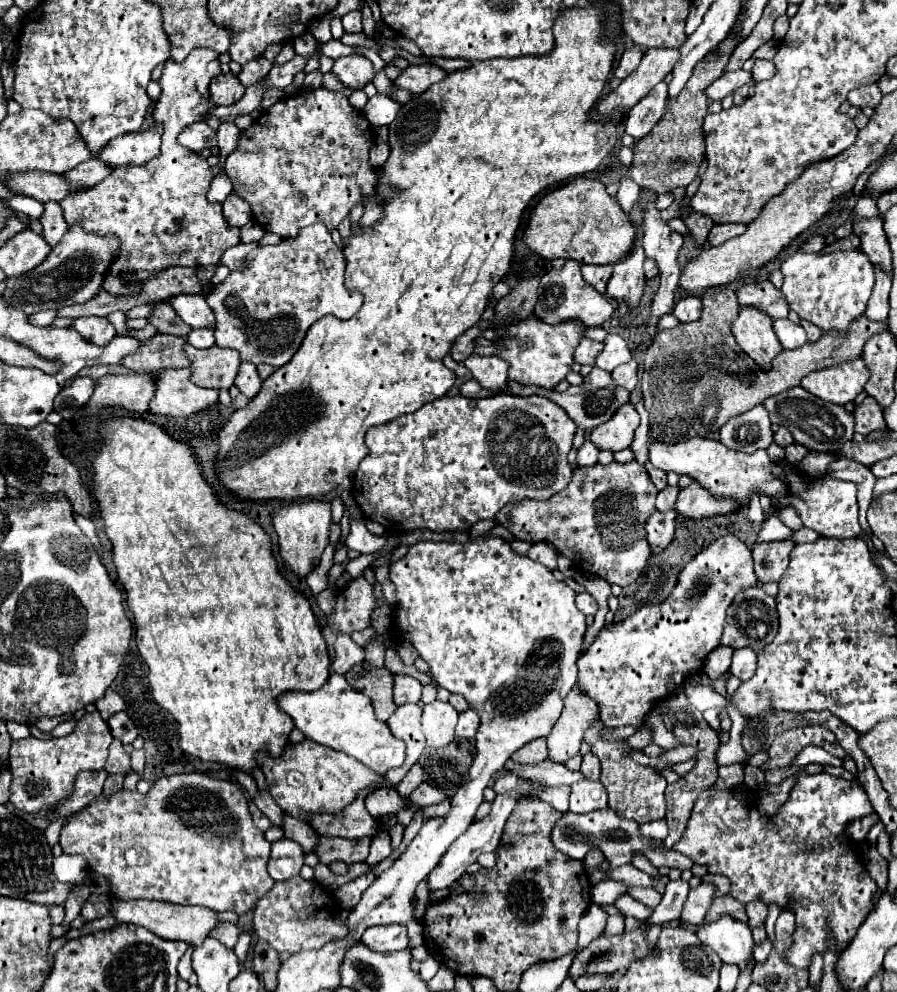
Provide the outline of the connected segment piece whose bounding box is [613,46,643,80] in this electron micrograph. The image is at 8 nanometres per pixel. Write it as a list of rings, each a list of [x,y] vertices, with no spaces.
[[[633,46],[631,50],[625,50],[613,74],[615,74],[619,80],[627,78],[627,76],[629,76],[629,74],[631,74],[631,72],[633,72],[633,70],[639,66],[641,56],[643,56],[643,48],[639,48],[639,46]]]

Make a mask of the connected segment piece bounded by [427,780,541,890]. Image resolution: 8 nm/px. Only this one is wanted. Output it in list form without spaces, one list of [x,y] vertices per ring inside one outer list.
[[[519,780],[517,792],[499,794],[499,796],[495,798],[495,802],[493,802],[493,808],[491,808],[489,816],[483,818],[483,820],[479,820],[479,822],[473,822],[471,828],[451,844],[451,848],[449,848],[447,854],[441,858],[441,862],[437,864],[437,868],[427,876],[428,890],[449,888],[459,876],[465,874],[467,866],[471,866],[473,862],[477,862],[477,856],[479,856],[479,854],[483,854],[483,852],[495,852],[497,846],[499,846],[499,840],[501,840],[501,836],[503,836],[503,826],[505,826],[509,814],[513,812],[515,804],[517,804],[515,800],[517,800],[517,796],[519,796],[519,790],[535,790],[535,788],[539,788],[539,786],[541,786],[541,784],[537,784],[537,782]]]

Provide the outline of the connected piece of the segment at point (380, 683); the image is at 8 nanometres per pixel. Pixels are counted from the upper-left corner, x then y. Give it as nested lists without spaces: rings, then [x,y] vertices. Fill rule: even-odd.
[[[367,660],[361,664],[355,664],[345,678],[349,684],[367,694],[373,700],[375,714],[379,720],[387,720],[395,712],[395,702],[393,702],[393,674],[387,668],[371,668]]]

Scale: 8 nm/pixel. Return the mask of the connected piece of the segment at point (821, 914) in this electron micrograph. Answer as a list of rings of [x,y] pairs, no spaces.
[[[801,770],[795,786],[789,792],[787,802],[781,806],[775,818],[759,814],[757,794],[747,794],[745,800],[739,800],[735,796],[735,790],[729,792],[707,788],[699,794],[699,800],[695,800],[687,830],[673,850],[689,856],[695,864],[705,866],[709,874],[727,876],[731,880],[729,896],[733,896],[741,904],[759,900],[767,906],[777,904],[781,910],[793,912],[793,944],[785,952],[785,960],[795,968],[809,968],[813,954],[825,954],[825,950],[829,948],[829,938],[833,940],[835,952],[845,950],[875,906],[873,896],[877,894],[877,884],[867,872],[861,846],[857,842],[851,842],[845,834],[847,824],[869,814],[873,814],[873,804],[867,792],[857,784],[857,780],[847,782],[827,772],[807,774],[805,770]]]

